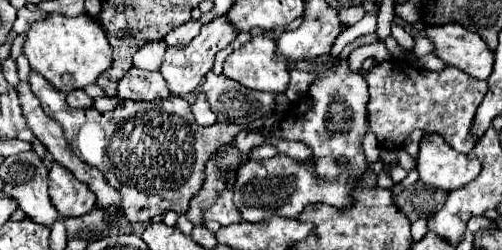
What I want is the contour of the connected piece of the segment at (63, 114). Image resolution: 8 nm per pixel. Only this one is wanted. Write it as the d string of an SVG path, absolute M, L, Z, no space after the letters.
M33 70L29 74L29 84L35 96L39 98L45 114L63 126L65 138L71 150L83 162L97 166L107 178L107 182L121 194L121 208L129 222L145 222L145 220L151 220L155 214L163 214L165 210L175 210L179 214L185 214L189 210L189 202L201 190L201 184L205 180L207 160L217 148L221 148L227 140L231 140L231 136L235 136L235 132L239 130L237 124L227 124L227 122L215 122L213 126L195 124L189 102L179 96L169 96L155 102L123 100L109 112L97 112L93 108L79 110L79 108L67 106L65 94L59 92L51 82L47 82L43 76L39 76Z

